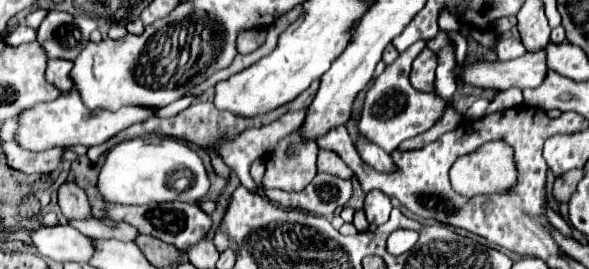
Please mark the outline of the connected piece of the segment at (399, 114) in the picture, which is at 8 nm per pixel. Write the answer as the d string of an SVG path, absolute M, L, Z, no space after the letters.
M416 41L414 45L410 45L410 49L406 49L392 65L386 65L384 73L380 77L376 77L370 85L370 89L366 91L366 99L364 99L364 107L362 107L362 115L358 121L358 129L362 133L362 137L366 137L368 141L374 141L374 145L382 147L386 153L392 153L404 139L410 139L418 133L428 131L442 115L442 109L450 103L442 97L438 97L436 93L422 93L416 91L410 81L408 81L408 73L410 73L410 63L426 49L426 41Z

